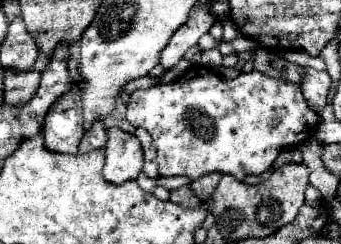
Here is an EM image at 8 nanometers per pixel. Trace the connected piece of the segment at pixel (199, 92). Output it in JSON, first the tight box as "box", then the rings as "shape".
{"box":[127,66,319,180],"shape":[[[191,66],[179,80],[171,84],[135,90],[127,104],[127,122],[135,128],[145,128],[157,148],[157,164],[161,176],[185,176],[197,180],[211,172],[231,174],[243,180],[251,174],[267,172],[281,150],[309,140],[315,134],[319,116],[311,110],[299,86],[269,78],[257,70],[239,74],[235,80],[223,80],[203,66]]]}

